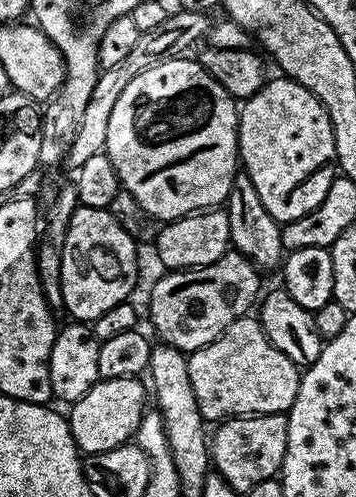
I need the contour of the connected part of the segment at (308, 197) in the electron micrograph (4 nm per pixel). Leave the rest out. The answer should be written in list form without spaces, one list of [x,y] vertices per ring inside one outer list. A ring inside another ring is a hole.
[[[286,77],[278,78],[272,83],[271,80],[264,82],[262,89],[242,104],[239,111],[239,159],[242,170],[249,181],[253,181],[253,189],[257,189],[257,197],[261,197],[261,205],[284,224],[305,217],[305,213],[317,209],[317,205],[325,201],[329,185],[333,185],[337,178],[337,164],[333,129],[323,102],[300,83]]]

